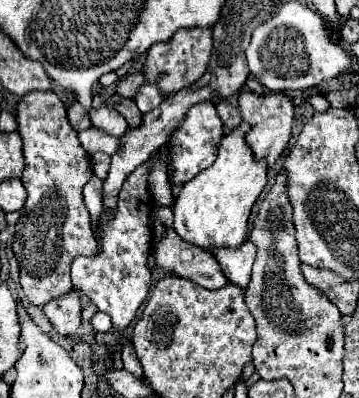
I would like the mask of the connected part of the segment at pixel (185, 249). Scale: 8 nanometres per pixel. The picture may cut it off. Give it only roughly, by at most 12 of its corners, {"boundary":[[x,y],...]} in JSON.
{"boundary":[[170,227],[154,243],[158,267],[208,289],[228,283],[212,253]]}

